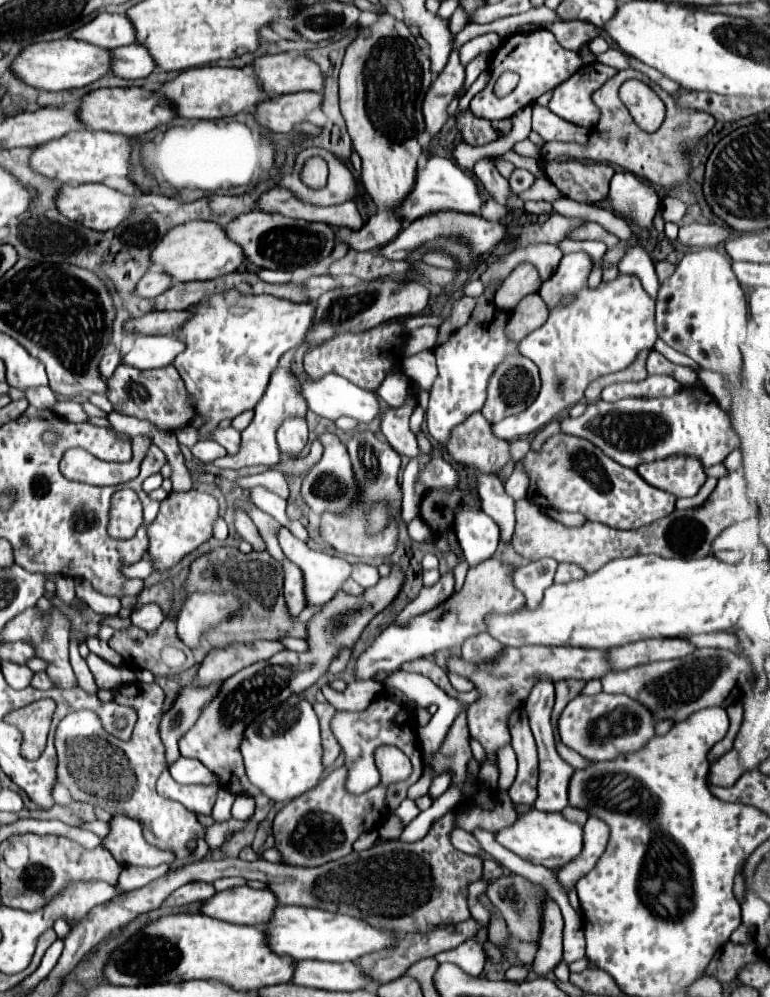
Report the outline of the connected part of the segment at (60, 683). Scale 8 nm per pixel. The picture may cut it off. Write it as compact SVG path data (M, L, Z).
M29 607L27 611L23 611L15 619L11 619L7 623L7 627L3 627L1 639L31 643L35 647L35 657L47 661L47 673L49 673L51 681L55 681L57 687L67 689L67 687L77 685L73 669L69 665L69 631L71 631L71 621L57 607L53 607L47 613L41 613L37 607Z

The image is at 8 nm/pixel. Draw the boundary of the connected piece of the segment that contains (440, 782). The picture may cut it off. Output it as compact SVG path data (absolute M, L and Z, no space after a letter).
M449 775L437 777L437 779L431 783L431 787L429 787L429 797L431 797L431 799L437 799L439 795L443 795L443 793L447 791L449 783L451 783L451 777L449 777Z

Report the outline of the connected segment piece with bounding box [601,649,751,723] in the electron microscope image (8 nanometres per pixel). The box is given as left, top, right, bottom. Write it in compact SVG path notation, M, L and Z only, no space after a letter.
M699 649L683 659L637 665L625 671L609 671L603 675L601 685L605 693L623 693L639 701L651 711L657 723L665 719L681 723L699 709L721 707L743 671L751 671L751 665L745 657L737 657L723 649Z

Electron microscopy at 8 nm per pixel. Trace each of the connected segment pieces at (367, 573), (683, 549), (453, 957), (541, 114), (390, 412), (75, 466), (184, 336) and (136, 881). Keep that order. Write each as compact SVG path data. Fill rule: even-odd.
M353 565L355 567L355 571L353 571L353 579L361 585L361 587L365 587L365 589L369 589L369 587L375 587L375 583L379 583L379 573L377 573L377 567L373 567L373 565Z
M521 499L515 503L515 515L517 515L517 525L513 533L513 547L519 555L537 561L543 557L553 557L559 563L573 563L579 565L585 573L595 573L599 567L603 567L607 561L613 557L633 557L633 555L643 555L643 553L655 553L661 557L681 557L681 559L701 559L711 553L711 543L713 539L725 529L727 525L723 523L699 523L699 521L689 521L689 511L685 513L683 521L683 511L673 511L669 517L659 519L647 527L635 529L635 531L619 531L613 527L607 527L603 523L583 523L579 527L565 527L559 521L547 519L539 513L539 507L529 501Z
M467 941L451 951L443 951L439 955L435 955L435 959L439 963L453 963L471 977L479 977L483 971L483 965L485 965L485 953L477 941Z
M533 105L533 125L531 129L541 135L543 141L577 141L585 143L589 137L589 131L583 127L577 127L573 123L567 123L565 119L551 113L547 107Z
M411 387L409 389L409 403L401 409L387 409L381 415L381 431L387 437L387 441L391 443L391 447L399 453L399 455L407 455L409 459L417 459L419 461L419 473L415 477L415 495L419 499L419 503L423 501L423 495L427 493L427 489L423 485L419 485L419 477L423 467L431 461L431 455L421 453L417 437L411 433L409 429L409 415L411 415L411 407L417 401L417 389Z
M135 437L133 443L133 459L127 463L101 461L91 457L87 451L67 451L61 459L61 471L67 479L83 481L91 485L119 485L135 479L139 473L139 465L149 451L149 439Z
M229 291L205 297L199 305L191 307L191 313L191 319L173 333L187 345L173 365L187 391L195 397L199 411L209 419L199 431L209 433L221 421L235 419L259 403L279 357L307 341L315 303L293 303L271 295L239 295L237 291Z
M161 865L161 867L123 867L121 871L121 877L119 877L119 883L117 883L117 889L123 891L129 891L129 889L139 889L147 883L151 883L153 879L165 875L169 871L169 865Z

